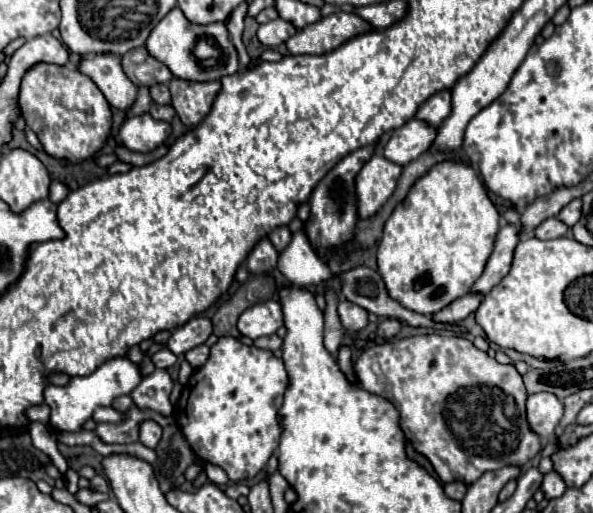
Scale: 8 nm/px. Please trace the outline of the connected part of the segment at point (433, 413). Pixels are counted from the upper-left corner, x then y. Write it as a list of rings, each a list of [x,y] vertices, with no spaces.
[[[433,333],[371,345],[363,349],[359,361],[355,363],[355,373],[363,389],[385,397],[399,409],[405,437],[431,461],[443,483],[463,481],[471,485],[485,471],[495,471],[505,465],[525,465],[541,449],[539,437],[527,427],[527,391],[519,371],[515,365],[497,363],[485,351],[479,351],[467,337]]]

